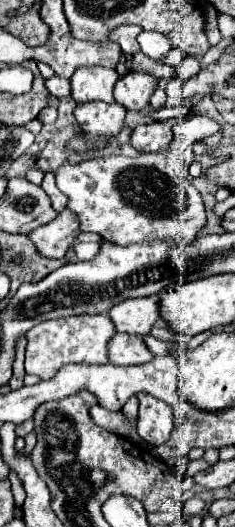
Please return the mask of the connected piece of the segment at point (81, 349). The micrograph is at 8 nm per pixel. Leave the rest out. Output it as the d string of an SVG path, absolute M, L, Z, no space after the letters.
M78 314L58 320L44 320L26 332L26 374L50 380L64 364L70 362L108 362L108 342L116 326L108 314Z

